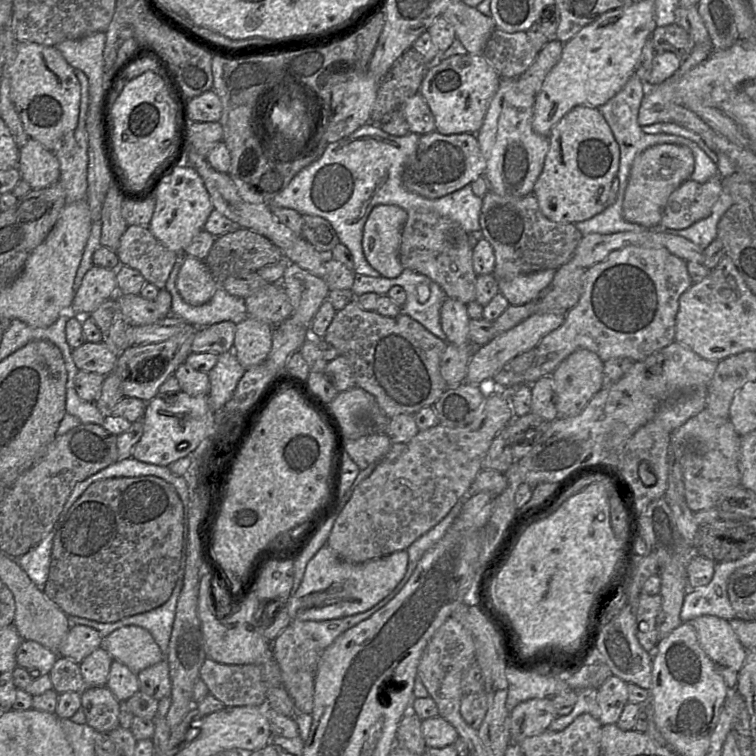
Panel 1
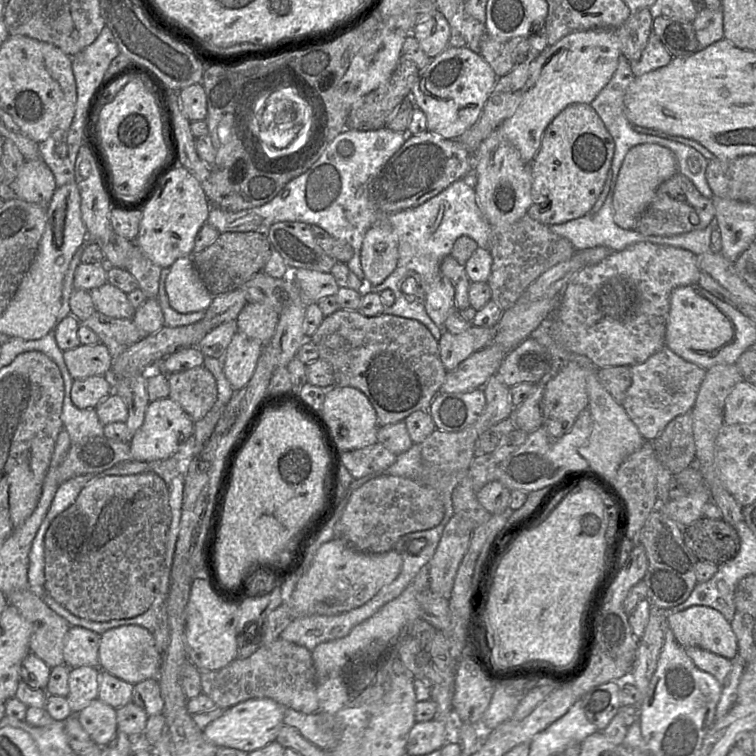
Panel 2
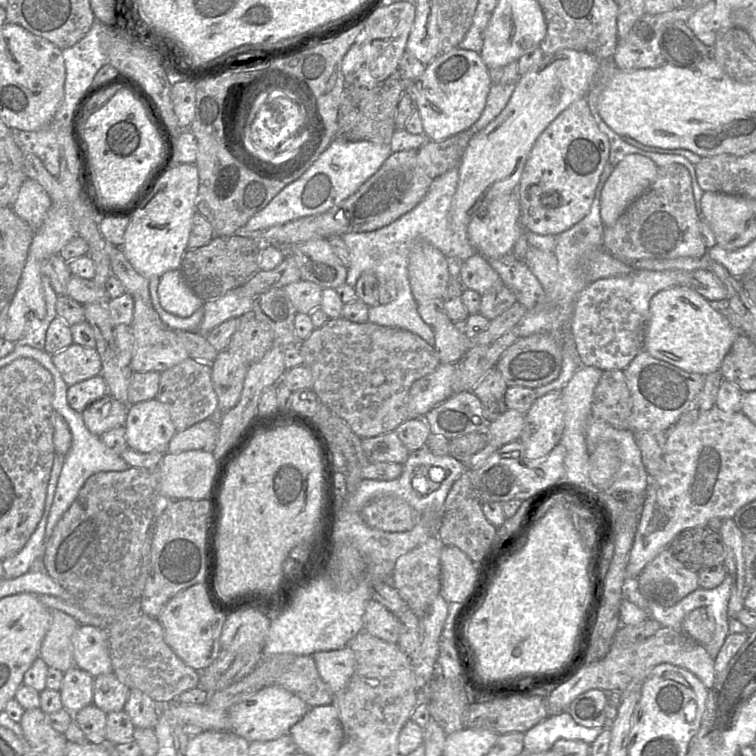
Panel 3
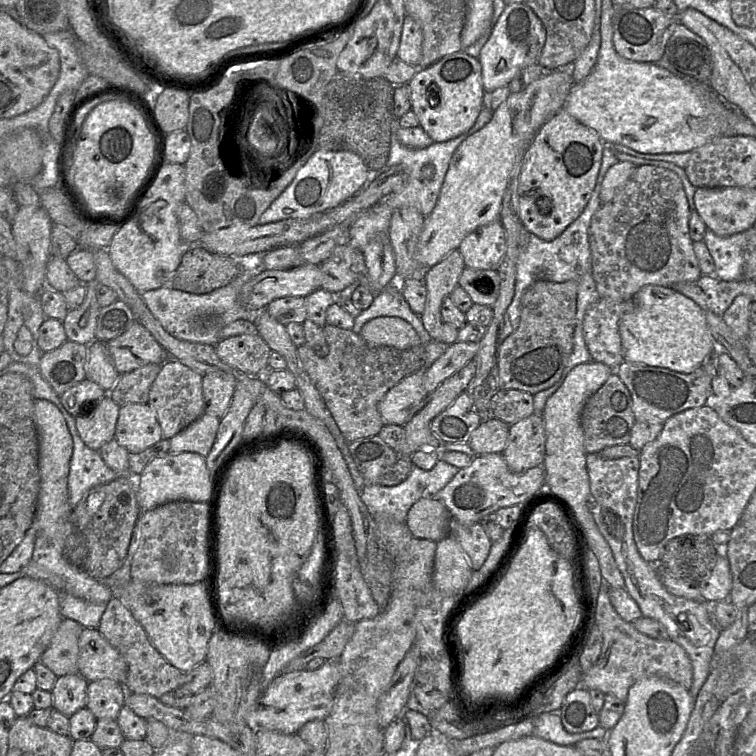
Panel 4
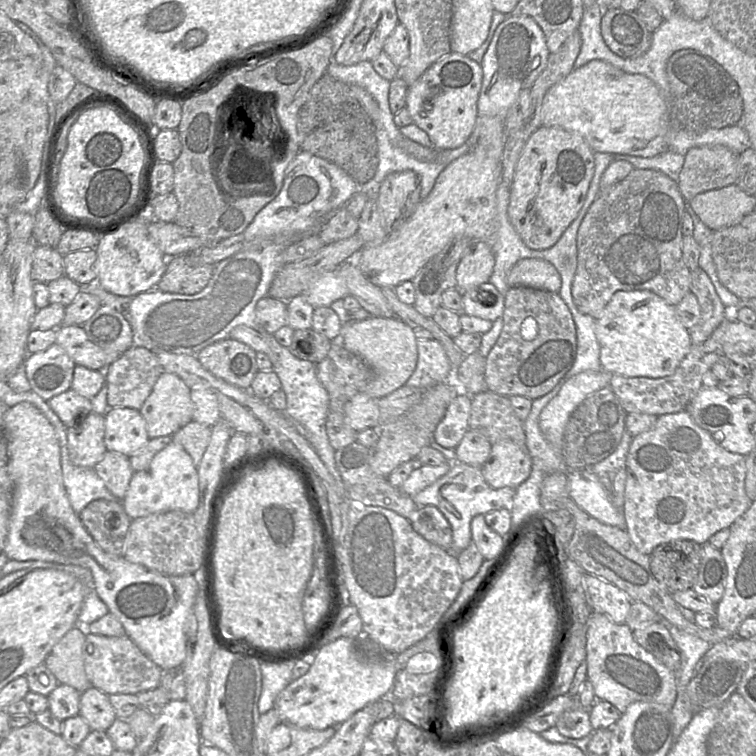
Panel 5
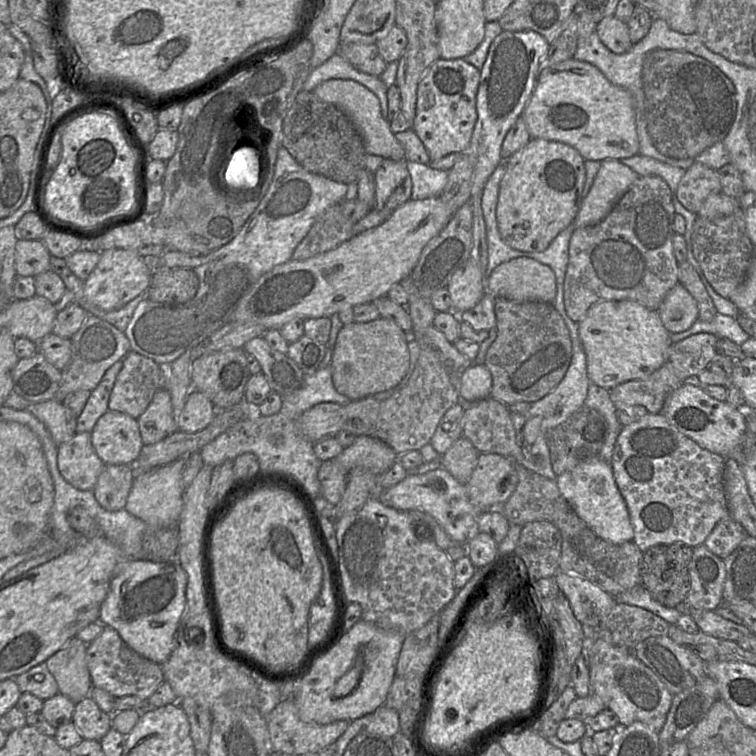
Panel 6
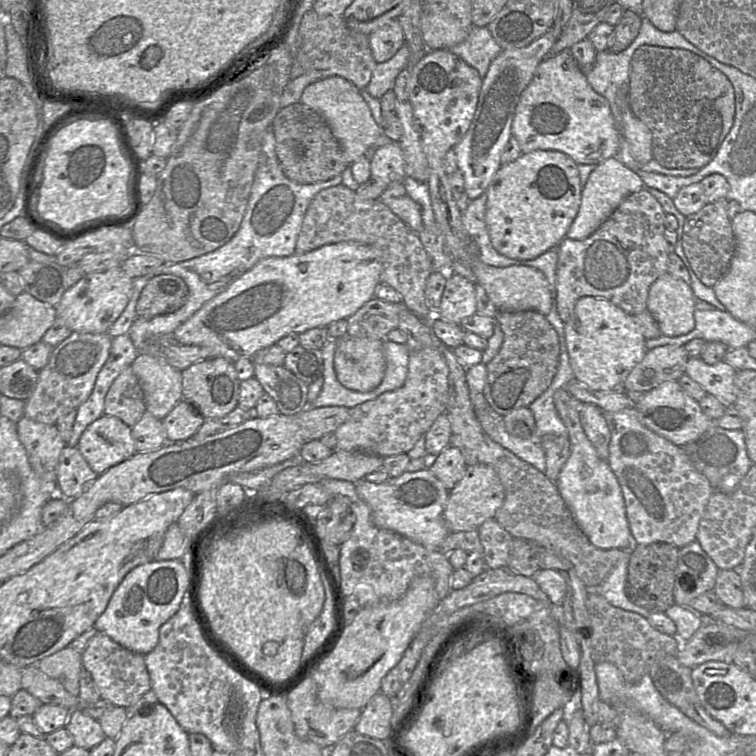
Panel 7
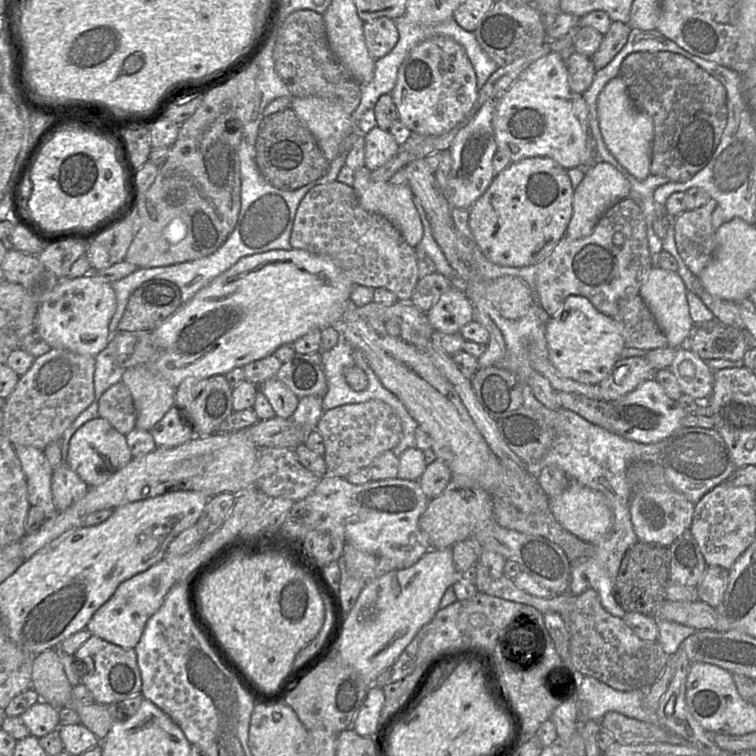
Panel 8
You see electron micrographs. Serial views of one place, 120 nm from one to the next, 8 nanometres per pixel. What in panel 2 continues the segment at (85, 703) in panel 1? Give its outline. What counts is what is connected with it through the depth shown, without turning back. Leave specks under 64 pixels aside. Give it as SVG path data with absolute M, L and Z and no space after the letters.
M99 698L80 710L77 718L98 746L109 744L117 732L116 709Z

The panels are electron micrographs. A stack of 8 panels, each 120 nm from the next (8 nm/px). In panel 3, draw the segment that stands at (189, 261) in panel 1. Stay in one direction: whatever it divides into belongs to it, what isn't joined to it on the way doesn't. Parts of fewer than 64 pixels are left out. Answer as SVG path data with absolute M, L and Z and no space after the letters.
M180 269L160 276L158 295L163 309L179 317L191 316L205 303L187 285Z

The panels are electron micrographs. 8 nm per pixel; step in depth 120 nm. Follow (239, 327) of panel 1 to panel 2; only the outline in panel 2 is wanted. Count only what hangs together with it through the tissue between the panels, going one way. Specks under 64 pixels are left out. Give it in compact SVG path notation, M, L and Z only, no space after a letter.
M237 331L222 358L225 376L232 389L240 390L252 378L264 344Z

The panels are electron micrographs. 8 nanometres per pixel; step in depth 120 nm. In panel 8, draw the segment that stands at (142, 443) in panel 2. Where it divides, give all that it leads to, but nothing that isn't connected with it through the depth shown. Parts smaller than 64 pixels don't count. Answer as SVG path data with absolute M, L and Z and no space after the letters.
M97 417L86 422L72 436L65 462L89 487L93 487L107 481L131 459L126 436L118 432L106 419Z

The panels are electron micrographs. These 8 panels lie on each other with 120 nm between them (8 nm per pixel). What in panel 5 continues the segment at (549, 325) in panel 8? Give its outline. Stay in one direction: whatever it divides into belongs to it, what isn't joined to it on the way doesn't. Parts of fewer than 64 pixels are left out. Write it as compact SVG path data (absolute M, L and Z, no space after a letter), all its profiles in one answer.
M648 290L617 291L596 319L601 369L625 377L661 378L675 372L693 343L690 332L677 319L675 307Z

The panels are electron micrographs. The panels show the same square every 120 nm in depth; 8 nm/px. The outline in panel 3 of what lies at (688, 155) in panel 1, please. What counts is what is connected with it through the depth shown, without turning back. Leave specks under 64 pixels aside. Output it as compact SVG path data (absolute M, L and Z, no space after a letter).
M638 149L638 153L634 153L634 154L629 154L627 156L625 156L613 169L612 173L610 174L610 176L608 177L608 179L606 180L606 182L604 183L604 186L601 190L601 194L600 194L600 216L601 216L601 220L604 224L604 226L608 226L608 225L612 225L616 222L616 220L624 213L624 211L630 206L630 204L636 200L641 194L643 194L647 188L650 186L650 184L652 183L652 181L654 180L656 174L657 174L657 169L658 166L648 157L648 153L656 153L656 152L646 152L643 150L639 150Z

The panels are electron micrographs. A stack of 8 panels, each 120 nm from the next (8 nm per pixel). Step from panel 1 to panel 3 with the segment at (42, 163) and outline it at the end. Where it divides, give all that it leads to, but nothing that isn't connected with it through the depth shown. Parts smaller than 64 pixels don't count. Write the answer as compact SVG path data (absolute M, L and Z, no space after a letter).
M26 178L12 208L34 231L37 231L51 205L52 201L44 188L35 180Z

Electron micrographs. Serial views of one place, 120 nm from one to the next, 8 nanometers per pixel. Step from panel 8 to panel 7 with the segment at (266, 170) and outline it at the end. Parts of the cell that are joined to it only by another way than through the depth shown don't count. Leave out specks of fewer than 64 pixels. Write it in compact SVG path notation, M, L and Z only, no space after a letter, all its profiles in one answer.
M301 102L281 108L271 130L276 140L276 154L285 176L299 184L327 181L341 175L351 164L346 162L343 150L324 117Z

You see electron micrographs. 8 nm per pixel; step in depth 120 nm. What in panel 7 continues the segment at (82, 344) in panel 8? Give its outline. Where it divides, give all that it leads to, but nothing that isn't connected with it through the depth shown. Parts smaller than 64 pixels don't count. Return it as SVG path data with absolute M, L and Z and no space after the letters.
M120 266L88 273L65 290L60 302L55 306L56 318L63 320L72 332L107 333L127 306L132 294L133 279Z

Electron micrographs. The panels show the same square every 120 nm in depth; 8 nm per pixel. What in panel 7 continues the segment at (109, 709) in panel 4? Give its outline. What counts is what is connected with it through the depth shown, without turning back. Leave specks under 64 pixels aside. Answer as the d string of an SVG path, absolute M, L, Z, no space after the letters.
M79 707L70 711L65 728L72 735L74 745L86 750L91 750L106 738L99 721L84 714Z

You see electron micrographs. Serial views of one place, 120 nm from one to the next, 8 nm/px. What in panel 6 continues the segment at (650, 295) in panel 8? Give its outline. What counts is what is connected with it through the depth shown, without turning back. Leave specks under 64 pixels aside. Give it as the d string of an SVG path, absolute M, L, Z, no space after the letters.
M677 283L657 309L664 327L670 333L683 332L698 319L699 308L694 297Z

